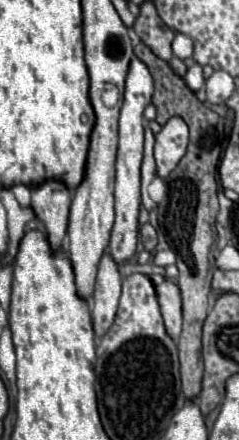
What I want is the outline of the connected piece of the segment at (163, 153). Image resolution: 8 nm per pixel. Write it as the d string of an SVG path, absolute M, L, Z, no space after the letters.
M165 125L159 135L155 137L155 165L157 165L157 177L165 179L179 159L185 155L189 141L187 125Z

